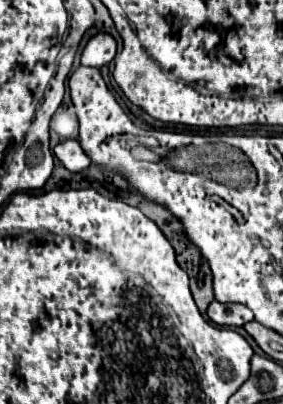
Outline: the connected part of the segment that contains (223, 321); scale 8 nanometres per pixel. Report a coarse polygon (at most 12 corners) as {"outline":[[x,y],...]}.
{"outline":[[241,303],[209,305],[207,315],[221,327],[243,327],[253,319]]}

